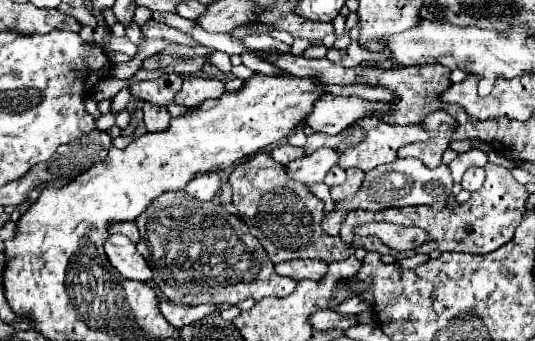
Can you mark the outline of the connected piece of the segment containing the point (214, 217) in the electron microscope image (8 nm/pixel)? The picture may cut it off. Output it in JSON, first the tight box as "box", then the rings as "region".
{"box":[135,191,297,305],"region":[[[185,191],[159,195],[135,223],[141,233],[137,249],[149,263],[155,285],[177,305],[237,305],[249,297],[255,301],[263,297],[285,297],[297,285],[291,279],[277,277],[263,245],[239,217],[211,201],[197,201],[185,195]]]}

